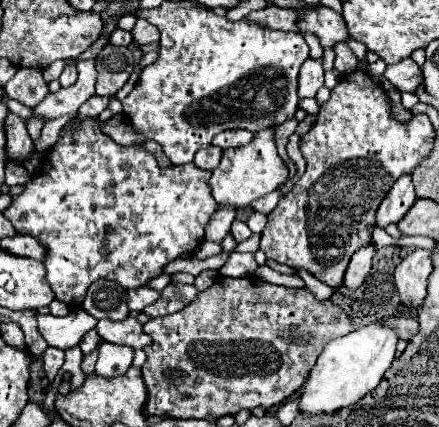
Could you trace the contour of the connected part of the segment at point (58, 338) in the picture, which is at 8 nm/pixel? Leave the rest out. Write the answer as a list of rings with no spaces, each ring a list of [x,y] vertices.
[[[83,309],[71,311],[65,317],[35,315],[35,321],[37,321],[37,329],[45,337],[45,341],[49,345],[55,345],[57,349],[75,347],[81,341],[81,337],[89,329],[95,329],[95,325],[97,325],[97,319],[93,319]]]

